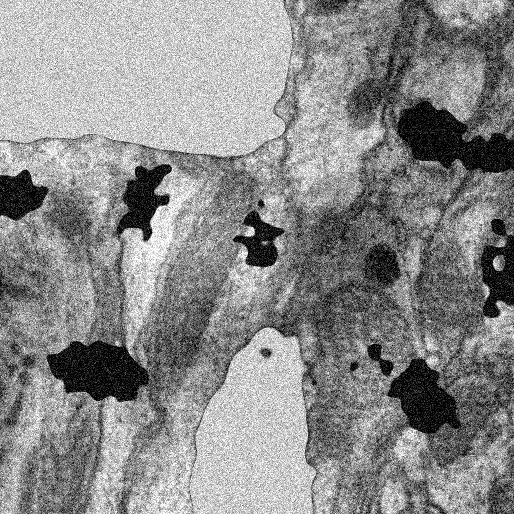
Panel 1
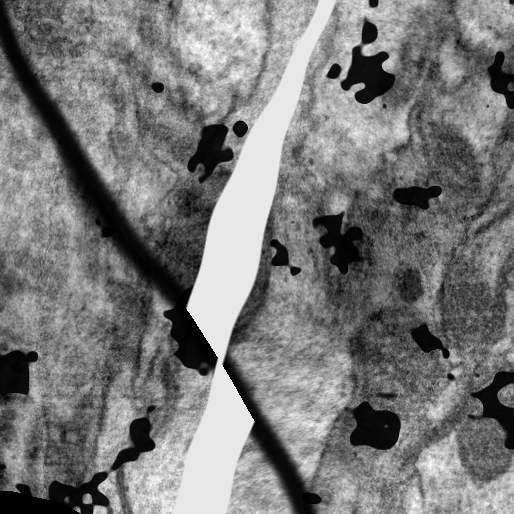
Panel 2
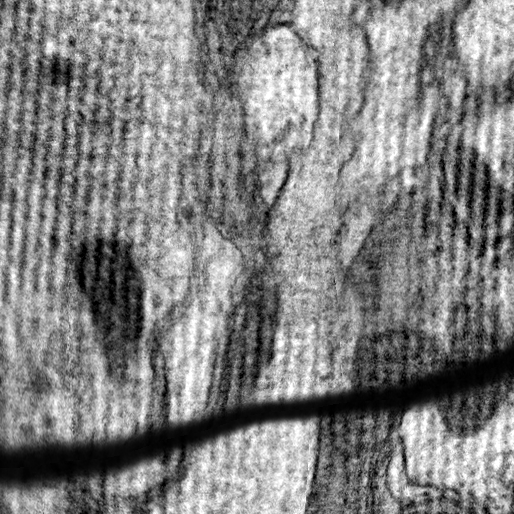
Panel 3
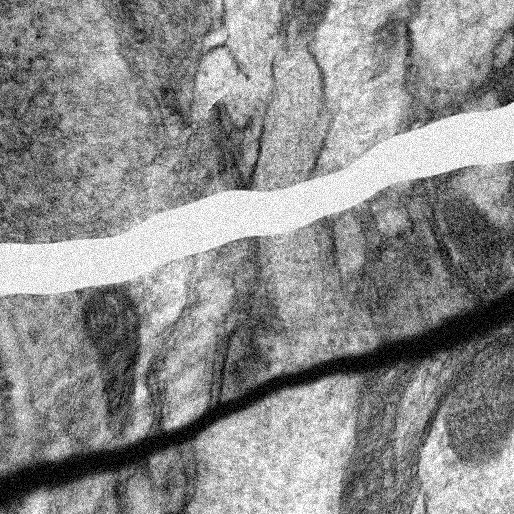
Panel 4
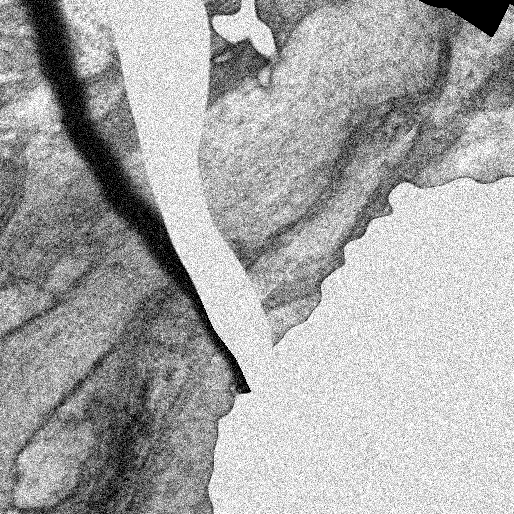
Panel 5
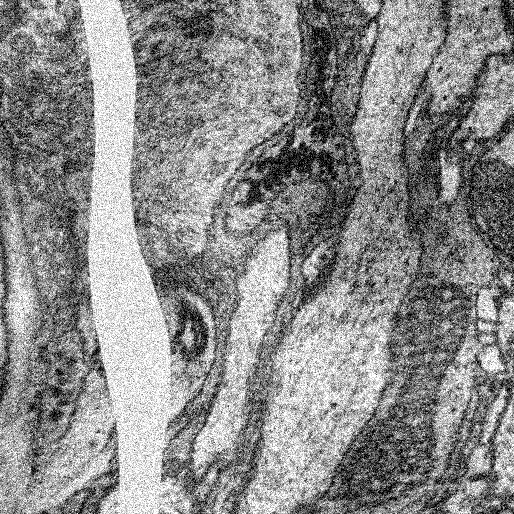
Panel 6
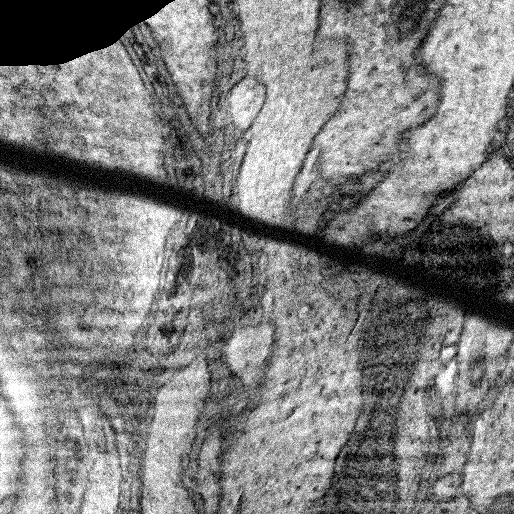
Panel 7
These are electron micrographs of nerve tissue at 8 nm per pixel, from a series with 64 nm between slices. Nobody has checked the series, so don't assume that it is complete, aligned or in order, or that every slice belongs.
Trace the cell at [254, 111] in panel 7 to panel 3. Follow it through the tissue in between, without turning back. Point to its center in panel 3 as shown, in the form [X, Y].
[278, 86]

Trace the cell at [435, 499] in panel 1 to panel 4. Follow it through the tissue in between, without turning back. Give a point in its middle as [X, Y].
[492, 451]

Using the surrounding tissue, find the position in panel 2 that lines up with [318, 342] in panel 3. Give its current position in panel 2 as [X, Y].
[319, 284]

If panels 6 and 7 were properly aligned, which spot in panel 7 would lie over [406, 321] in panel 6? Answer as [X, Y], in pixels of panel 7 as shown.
[373, 339]

